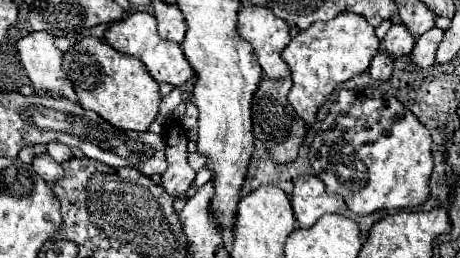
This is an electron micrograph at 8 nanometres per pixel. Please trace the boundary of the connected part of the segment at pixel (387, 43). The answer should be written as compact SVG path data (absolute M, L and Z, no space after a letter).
M392 24L392 28L386 32L386 36L382 40L384 40L384 44L380 42L380 50L384 50L392 58L410 54L410 50L416 42L402 24Z

